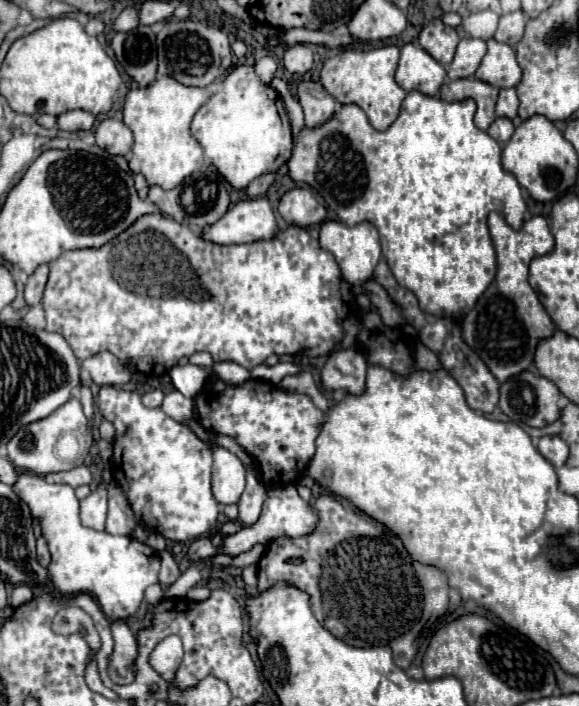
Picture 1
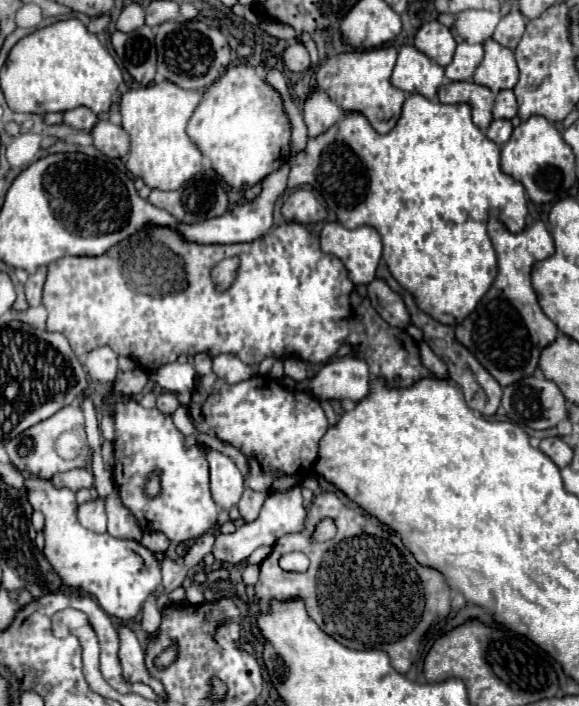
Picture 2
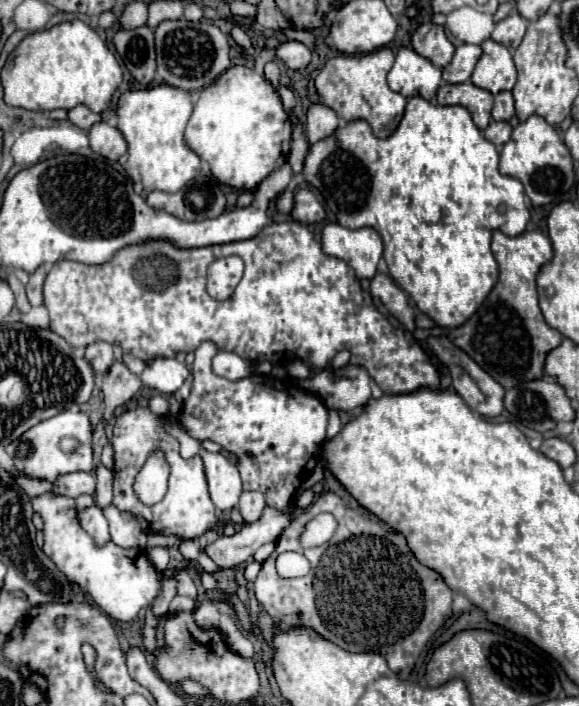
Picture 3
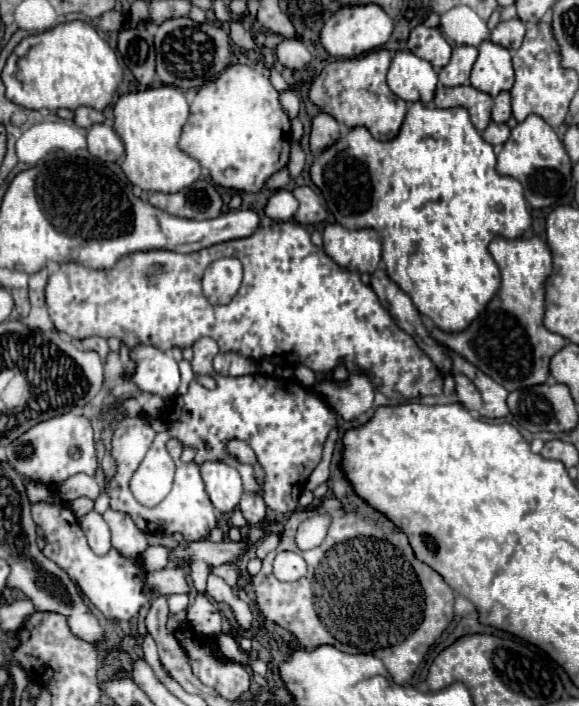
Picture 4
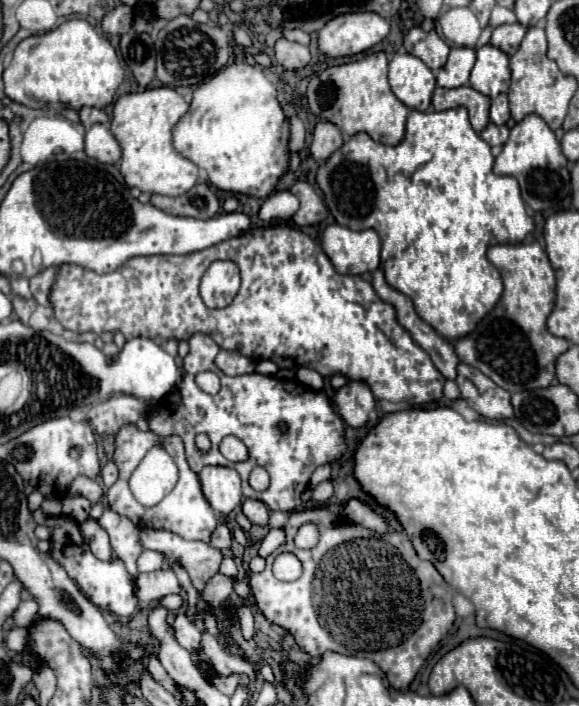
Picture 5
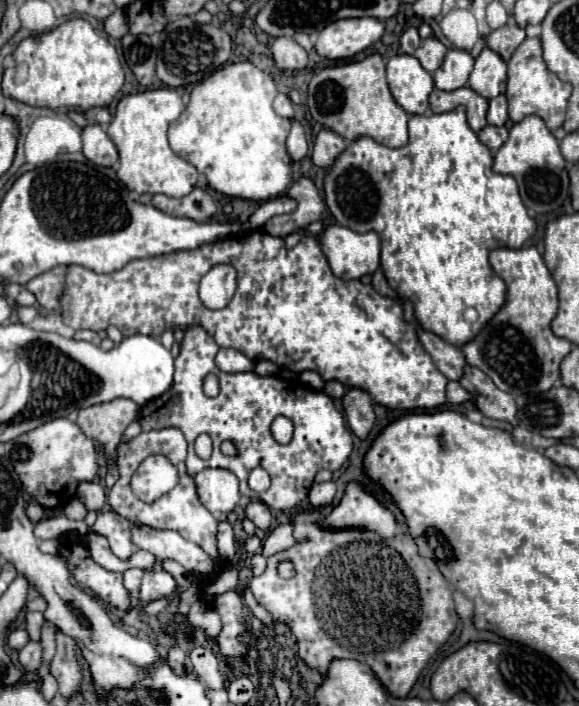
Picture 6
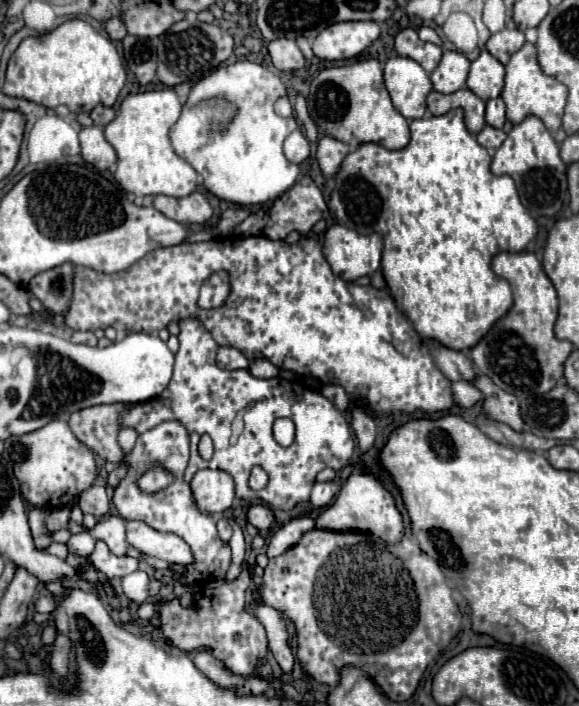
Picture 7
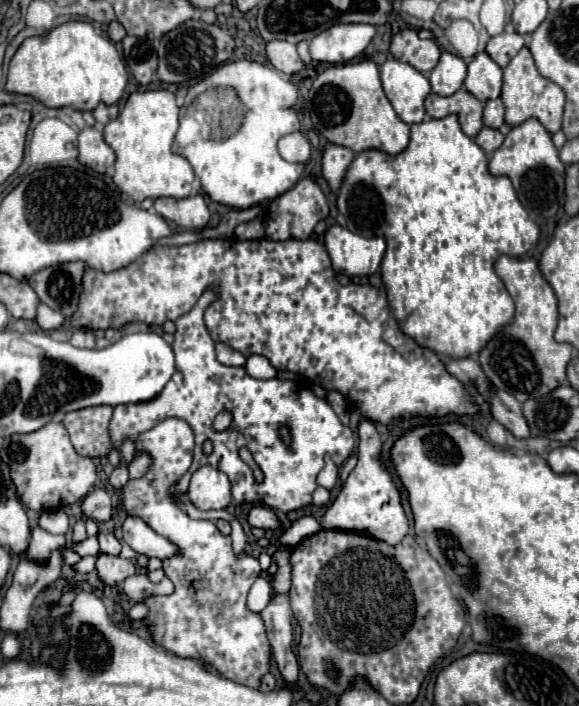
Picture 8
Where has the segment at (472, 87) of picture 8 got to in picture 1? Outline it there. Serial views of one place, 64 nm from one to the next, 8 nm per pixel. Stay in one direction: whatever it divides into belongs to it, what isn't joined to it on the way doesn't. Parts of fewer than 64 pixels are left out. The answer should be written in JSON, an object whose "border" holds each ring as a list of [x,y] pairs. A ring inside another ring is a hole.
{"border":[[[494,38],[486,42],[488,50],[482,58],[476,78],[494,88],[512,88],[520,82],[520,66],[516,62],[514,50],[508,44],[500,44]]]}

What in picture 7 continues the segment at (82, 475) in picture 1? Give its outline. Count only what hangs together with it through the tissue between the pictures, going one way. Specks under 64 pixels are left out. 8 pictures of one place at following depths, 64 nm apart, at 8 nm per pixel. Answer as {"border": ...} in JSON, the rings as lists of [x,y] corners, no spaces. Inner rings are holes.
{"border":[[[92,486],[88,492],[82,492],[78,496],[78,506],[84,514],[92,514],[94,518],[104,518],[110,510],[110,498],[106,494],[104,486]]]}

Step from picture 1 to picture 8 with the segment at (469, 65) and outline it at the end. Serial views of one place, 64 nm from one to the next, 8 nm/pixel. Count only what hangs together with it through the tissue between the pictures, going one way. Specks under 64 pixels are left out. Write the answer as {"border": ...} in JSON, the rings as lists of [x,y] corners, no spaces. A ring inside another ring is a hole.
{"border":[[[442,52],[436,68],[428,74],[432,92],[436,92],[438,96],[452,96],[454,92],[458,92],[462,88],[464,78],[466,62],[450,52]]]}

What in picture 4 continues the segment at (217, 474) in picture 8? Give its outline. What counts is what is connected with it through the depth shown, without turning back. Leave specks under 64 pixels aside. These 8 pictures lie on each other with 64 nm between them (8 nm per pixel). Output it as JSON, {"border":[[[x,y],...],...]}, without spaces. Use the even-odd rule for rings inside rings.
{"border":[[[204,462],[200,466],[200,472],[214,508],[222,514],[232,512],[242,496],[242,482],[238,470],[224,462]]]}

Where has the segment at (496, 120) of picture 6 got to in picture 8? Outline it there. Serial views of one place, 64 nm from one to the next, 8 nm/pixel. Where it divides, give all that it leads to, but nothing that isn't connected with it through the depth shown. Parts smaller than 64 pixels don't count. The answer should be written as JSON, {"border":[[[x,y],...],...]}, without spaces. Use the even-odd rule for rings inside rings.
{"border":[[[500,98],[488,100],[484,104],[484,126],[500,128],[504,124],[504,104]]]}

